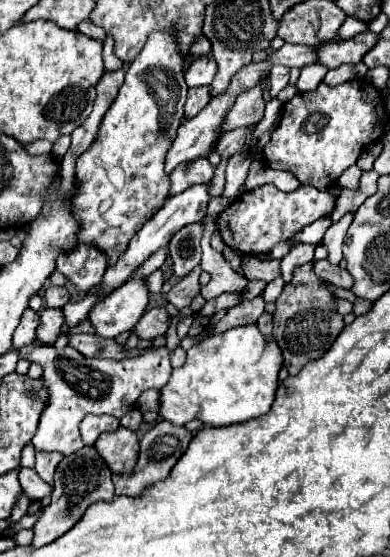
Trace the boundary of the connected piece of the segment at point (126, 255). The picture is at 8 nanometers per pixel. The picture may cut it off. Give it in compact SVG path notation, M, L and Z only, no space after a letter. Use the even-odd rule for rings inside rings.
M193 184L193 186L189 186L187 190L171 196L171 198L165 202L165 206L163 206L151 220L147 220L147 222L143 224L143 228L131 238L127 250L119 256L119 260L117 260L113 266L107 268L107 272L105 272L103 280L99 282L99 286L93 286L93 288L89 290L89 294L99 296L99 298L109 296L113 290L117 290L119 286L123 286L123 284L135 274L135 270L137 270L149 256L153 256L159 248L167 246L175 232L179 232L183 226L187 226L187 224L191 224L191 222L201 222L201 220L205 218L205 214L207 214L207 202L209 202L207 188L209 188L209 184Z

